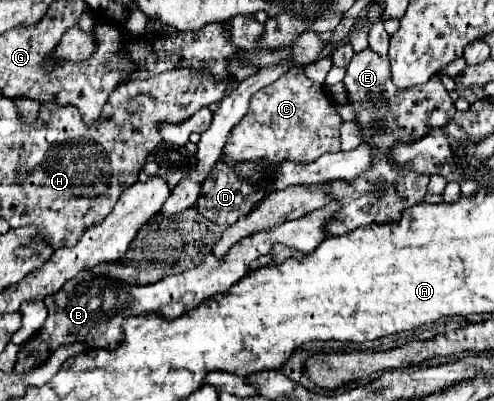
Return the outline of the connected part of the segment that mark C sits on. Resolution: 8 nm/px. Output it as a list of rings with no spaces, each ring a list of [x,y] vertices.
[[[294,66],[280,80],[252,96],[246,116],[232,128],[222,148],[222,160],[244,162],[268,158],[272,164],[282,160],[310,163],[325,153],[340,151],[342,122],[334,112],[334,104],[324,94],[324,86],[308,80],[302,66]]]

